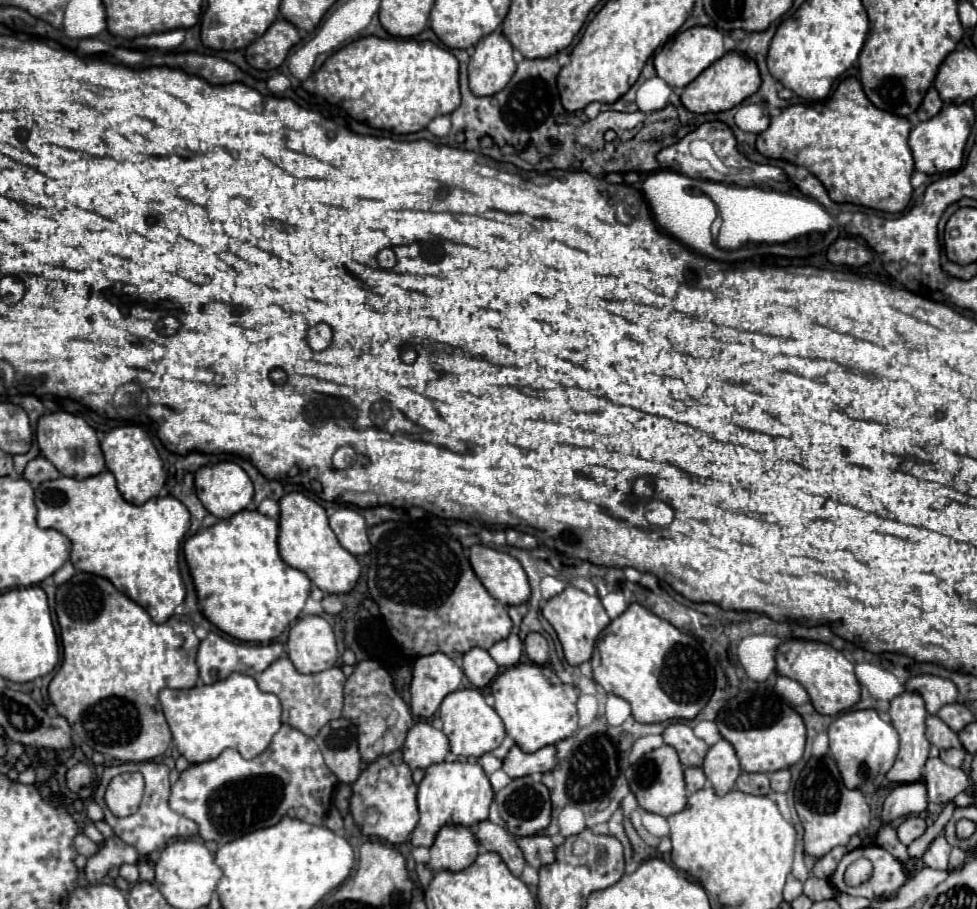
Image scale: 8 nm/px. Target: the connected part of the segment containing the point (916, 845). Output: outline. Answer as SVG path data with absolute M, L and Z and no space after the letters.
M953 801L949 802L936 821L926 829L925 833L908 846L908 853L911 858L922 858L930 843L951 819L955 808L956 806Z

